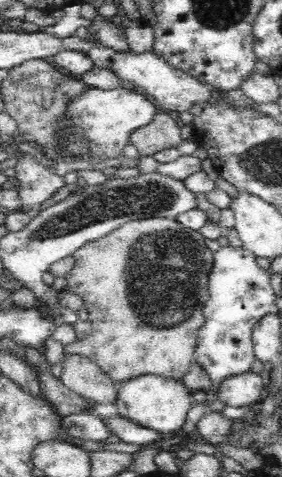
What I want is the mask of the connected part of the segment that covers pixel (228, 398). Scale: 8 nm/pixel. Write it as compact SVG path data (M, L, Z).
M251 371L229 377L217 387L217 400L232 407L253 405L261 401L264 384L262 377Z

